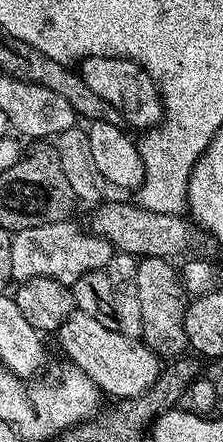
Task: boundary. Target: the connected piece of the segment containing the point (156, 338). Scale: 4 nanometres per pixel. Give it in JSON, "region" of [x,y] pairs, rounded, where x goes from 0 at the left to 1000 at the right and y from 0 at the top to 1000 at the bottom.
{"region":[[[637,579],[614,600],[614,665],[632,688],[632,767],[717,808],[803,808],[843,792],[830,708],[848,670],[794,604],[767,586]]]}

